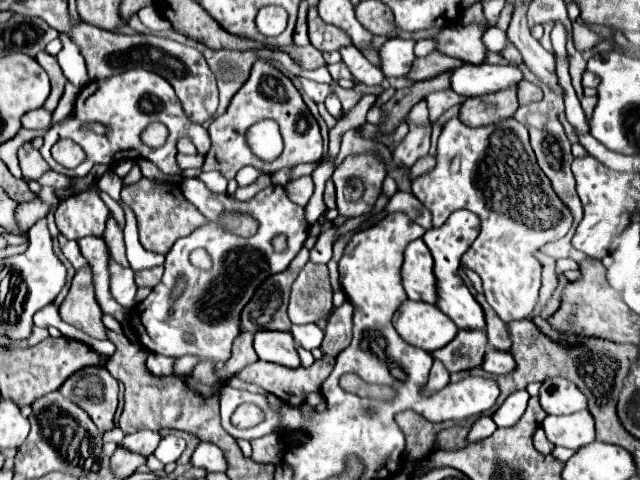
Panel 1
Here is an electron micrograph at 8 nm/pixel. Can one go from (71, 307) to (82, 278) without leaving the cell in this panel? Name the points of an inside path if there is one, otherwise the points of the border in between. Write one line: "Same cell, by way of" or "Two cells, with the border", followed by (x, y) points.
Same cell, by way of (81, 295)

